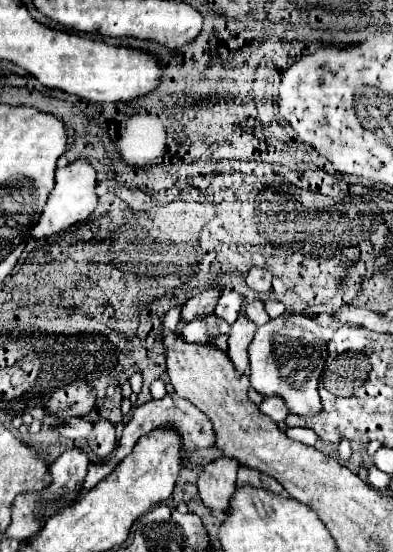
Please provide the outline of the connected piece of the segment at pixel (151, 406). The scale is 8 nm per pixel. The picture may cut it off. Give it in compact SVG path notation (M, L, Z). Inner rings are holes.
M177 393L165 395L159 401L149 401L149 403L143 403L139 407L133 407L133 413L131 413L125 427L133 427L133 431L145 431L145 435L147 435L151 429L155 429L159 425L173 425L175 429L179 429L179 433L183 433L185 451L207 449L207 447L215 445L215 433L211 429L211 423L207 423L207 421L203 423L201 421L201 411L195 409L195 405L191 401L179 397Z

